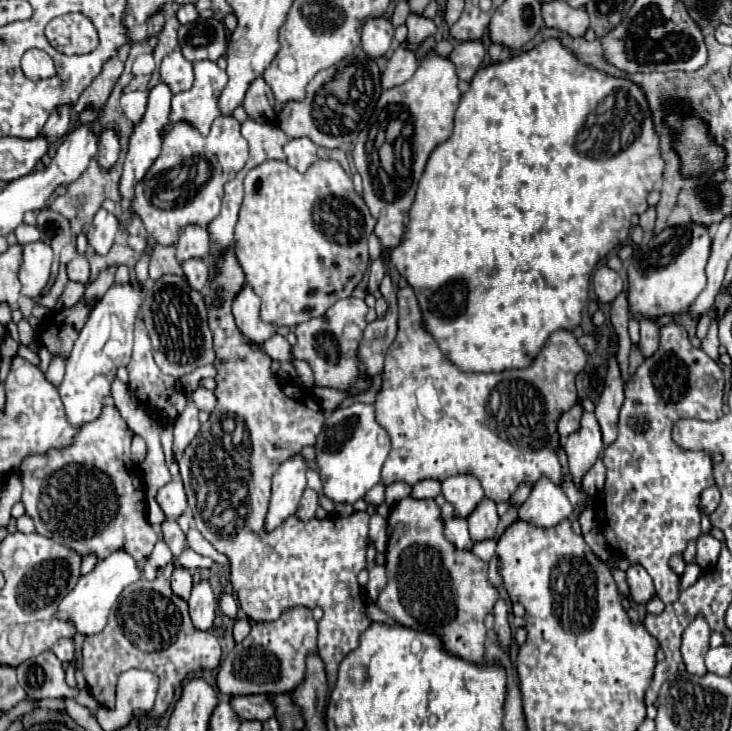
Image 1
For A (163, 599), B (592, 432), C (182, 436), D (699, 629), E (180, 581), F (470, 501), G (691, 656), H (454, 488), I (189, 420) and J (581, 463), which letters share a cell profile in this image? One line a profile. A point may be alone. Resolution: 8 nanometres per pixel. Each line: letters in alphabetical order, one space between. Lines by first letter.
A
B J
C I
D G
E
F H

